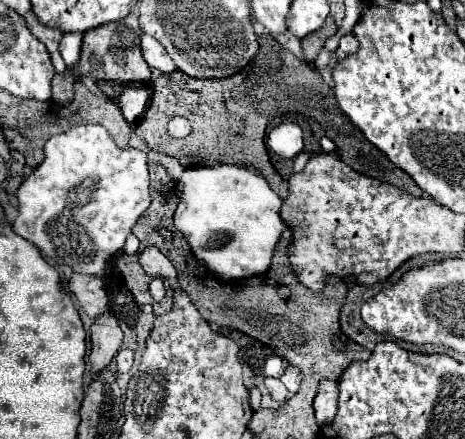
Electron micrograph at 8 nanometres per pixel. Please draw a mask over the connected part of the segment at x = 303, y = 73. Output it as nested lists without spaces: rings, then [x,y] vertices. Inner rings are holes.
[[[262,32],[258,40],[258,54],[248,66],[244,66],[240,74],[234,74],[230,78],[198,80],[182,74],[180,70],[174,70],[172,74],[152,70],[152,102],[138,122],[136,134],[150,148],[168,152],[176,158],[188,158],[192,166],[234,164],[254,170],[270,182],[272,190],[278,190],[278,196],[286,198],[288,182],[274,170],[268,158],[268,148],[264,146],[266,124],[278,114],[278,110],[302,112],[304,116],[310,116],[320,124],[328,124],[326,136],[336,144],[342,160],[356,172],[394,184],[412,196],[422,196],[422,190],[416,186],[416,182],[404,170],[394,166],[378,148],[374,148],[362,136],[362,132],[352,126],[346,114],[340,112],[332,88],[324,84],[316,68],[300,62],[300,58],[282,48],[266,32]],[[174,116],[184,116],[194,124],[188,138],[176,140],[168,136],[166,126]]]

